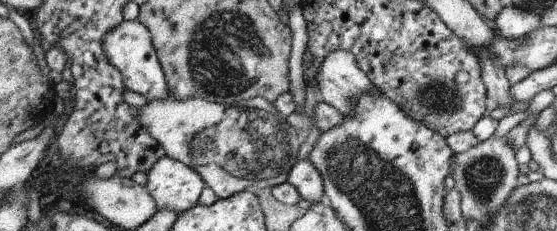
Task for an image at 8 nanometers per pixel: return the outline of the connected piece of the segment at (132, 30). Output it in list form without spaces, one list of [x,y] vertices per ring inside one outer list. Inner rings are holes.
[[[138,19],[123,21],[103,38],[103,52],[109,56],[109,62],[119,70],[123,85],[129,91],[143,95],[147,100],[165,100],[171,97],[163,70],[159,64],[149,30]]]

